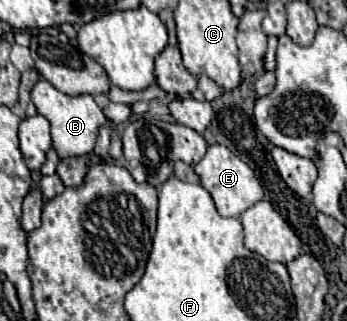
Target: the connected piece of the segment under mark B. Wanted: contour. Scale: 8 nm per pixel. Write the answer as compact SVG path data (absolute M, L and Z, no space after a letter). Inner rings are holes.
M40 78L40 82L32 90L32 102L34 102L38 114L42 114L52 126L52 144L54 144L54 150L60 156L60 160L74 158L74 156L86 156L92 152L96 138L98 138L98 130L106 124L106 116L100 110L100 106L94 102L92 96L88 96L88 94L68 96L68 94L56 90L48 80Z

